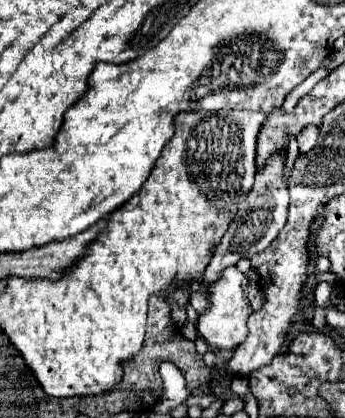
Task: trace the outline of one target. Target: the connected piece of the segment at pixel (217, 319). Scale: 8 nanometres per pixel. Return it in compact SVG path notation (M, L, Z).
M229 267L221 275L221 281L211 287L211 307L203 315L199 315L197 331L213 349L235 349L247 339L247 319L253 313L247 299L247 287L247 277L239 273L237 267Z

